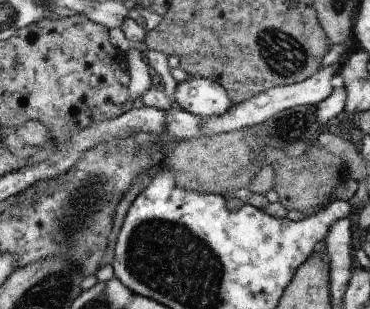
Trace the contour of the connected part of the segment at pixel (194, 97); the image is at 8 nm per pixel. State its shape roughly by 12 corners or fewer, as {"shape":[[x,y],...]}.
{"shape":[[205,77],[179,82],[173,102],[193,116],[231,106],[228,89]]}

